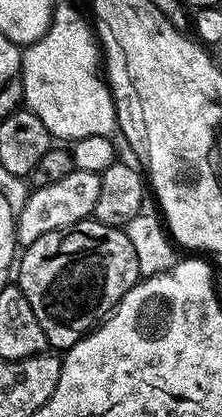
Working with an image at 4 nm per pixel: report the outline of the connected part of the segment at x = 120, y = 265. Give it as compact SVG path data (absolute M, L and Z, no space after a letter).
M93 219L77 221L66 229L48 231L48 235L40 235L36 243L25 246L23 253L26 254L23 257L21 254L16 265L16 284L28 298L40 327L44 327L47 346L58 351L72 348L87 333L94 332L113 313L120 298L140 280L135 248L126 232Z

